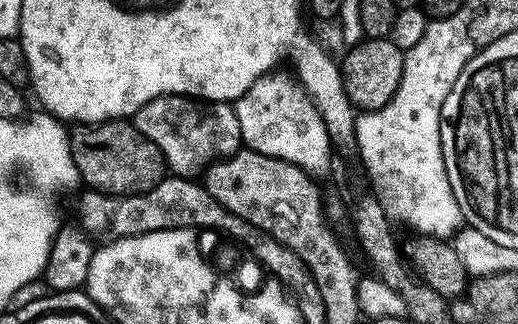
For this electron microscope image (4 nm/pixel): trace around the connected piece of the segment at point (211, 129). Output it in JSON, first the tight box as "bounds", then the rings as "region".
{"bounds":[132,95,243,177],"region":[[[161,95],[148,101],[132,117],[134,128],[156,149],[175,176],[194,177],[215,159],[225,158],[243,146],[240,121],[226,101],[207,101],[188,95]]]}

